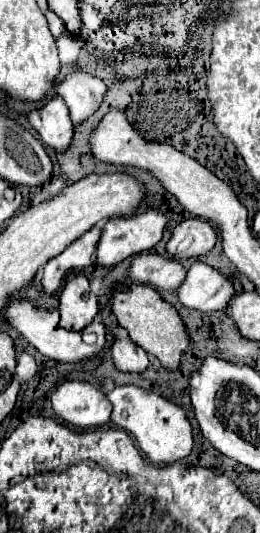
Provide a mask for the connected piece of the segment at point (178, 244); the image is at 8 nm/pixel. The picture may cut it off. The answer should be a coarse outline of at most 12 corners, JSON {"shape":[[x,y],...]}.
{"shape":[[203,218],[179,222],[165,246],[173,260],[205,256],[217,242]]}

